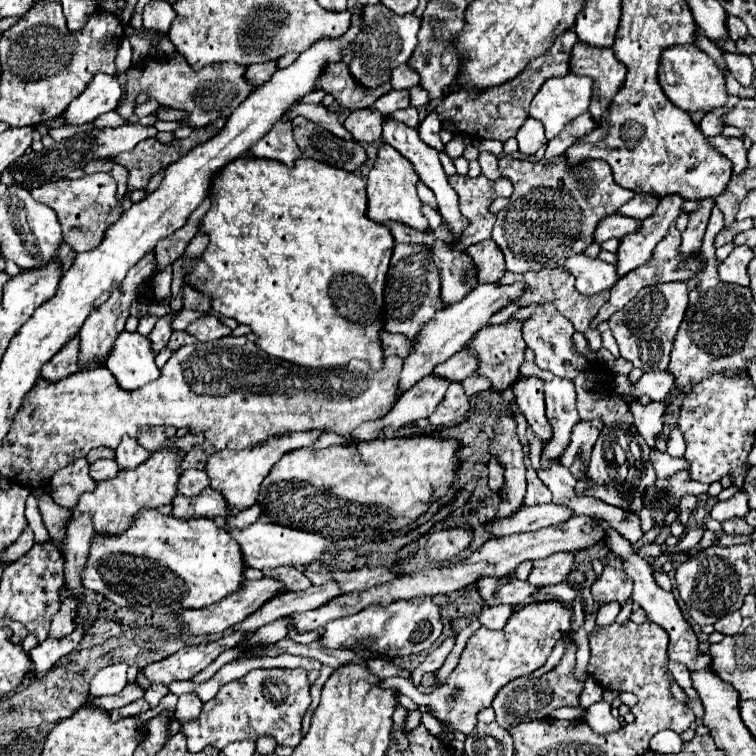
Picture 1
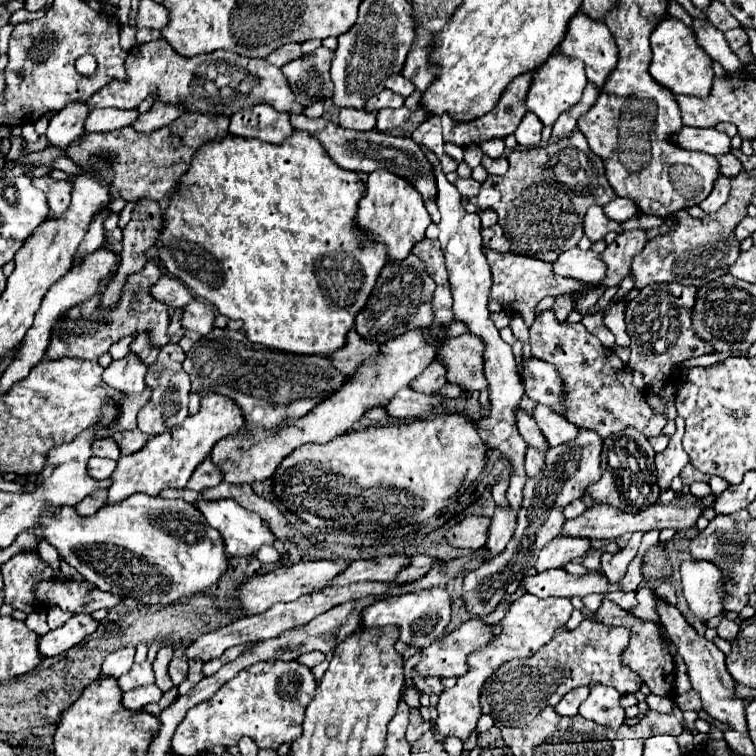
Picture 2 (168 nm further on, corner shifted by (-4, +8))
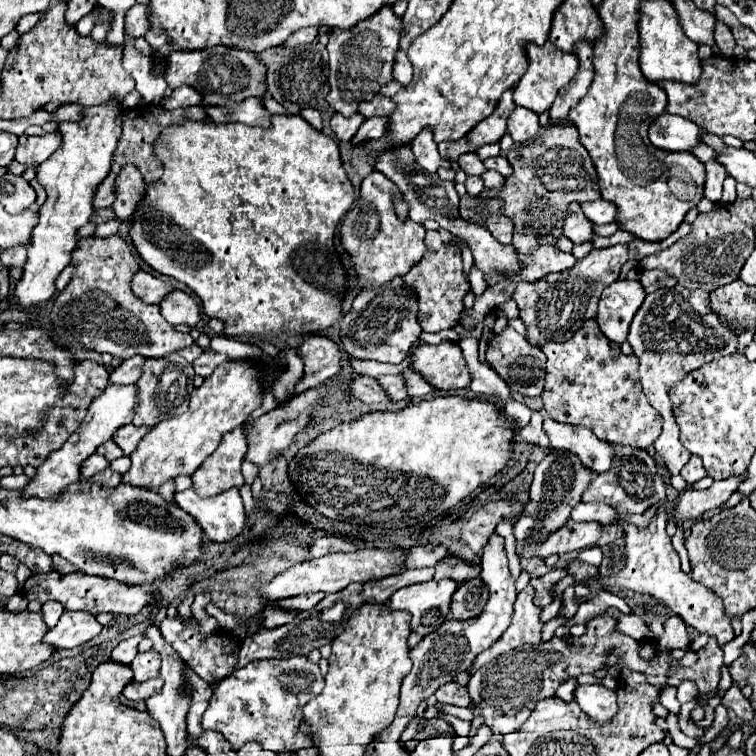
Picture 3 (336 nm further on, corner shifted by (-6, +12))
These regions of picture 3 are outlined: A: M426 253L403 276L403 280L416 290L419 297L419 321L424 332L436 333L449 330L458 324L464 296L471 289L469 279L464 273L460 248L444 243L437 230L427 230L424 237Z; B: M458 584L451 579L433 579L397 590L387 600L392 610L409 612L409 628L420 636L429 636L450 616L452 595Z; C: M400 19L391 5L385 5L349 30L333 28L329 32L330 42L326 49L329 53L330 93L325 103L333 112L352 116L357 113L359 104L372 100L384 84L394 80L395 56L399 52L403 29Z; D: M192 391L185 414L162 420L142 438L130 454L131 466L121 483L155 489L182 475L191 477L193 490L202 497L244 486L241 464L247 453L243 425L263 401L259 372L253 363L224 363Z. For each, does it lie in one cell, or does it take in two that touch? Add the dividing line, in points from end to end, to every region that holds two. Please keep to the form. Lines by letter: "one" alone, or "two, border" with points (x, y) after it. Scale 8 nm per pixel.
A: one
B: one
C: one
D: two, border (242, 427), (238, 426), (229, 431), (191, 476)

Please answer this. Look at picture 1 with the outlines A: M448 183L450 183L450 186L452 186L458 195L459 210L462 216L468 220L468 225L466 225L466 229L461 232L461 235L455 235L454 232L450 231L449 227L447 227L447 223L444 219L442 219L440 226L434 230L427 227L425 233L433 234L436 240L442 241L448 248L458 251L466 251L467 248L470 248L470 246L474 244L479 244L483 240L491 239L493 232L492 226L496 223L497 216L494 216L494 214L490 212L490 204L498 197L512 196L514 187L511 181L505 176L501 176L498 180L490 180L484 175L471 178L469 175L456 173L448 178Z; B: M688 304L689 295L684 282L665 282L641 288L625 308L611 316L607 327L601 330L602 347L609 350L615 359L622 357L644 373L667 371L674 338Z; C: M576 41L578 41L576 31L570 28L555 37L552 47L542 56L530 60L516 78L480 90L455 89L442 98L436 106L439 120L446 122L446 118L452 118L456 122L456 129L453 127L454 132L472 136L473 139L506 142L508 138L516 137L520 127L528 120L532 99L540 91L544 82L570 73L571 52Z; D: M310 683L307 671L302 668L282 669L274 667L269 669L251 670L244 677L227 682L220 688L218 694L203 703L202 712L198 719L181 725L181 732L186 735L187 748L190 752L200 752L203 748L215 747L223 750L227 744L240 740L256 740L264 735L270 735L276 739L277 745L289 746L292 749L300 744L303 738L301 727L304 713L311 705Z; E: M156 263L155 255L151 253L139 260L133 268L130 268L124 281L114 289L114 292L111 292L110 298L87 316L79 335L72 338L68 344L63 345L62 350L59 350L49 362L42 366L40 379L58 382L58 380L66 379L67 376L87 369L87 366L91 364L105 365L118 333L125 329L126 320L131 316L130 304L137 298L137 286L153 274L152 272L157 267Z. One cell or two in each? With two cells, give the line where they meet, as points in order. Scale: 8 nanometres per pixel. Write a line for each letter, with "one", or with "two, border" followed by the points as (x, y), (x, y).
A: one
B: two, border (607, 325), (615, 339), (621, 356)
C: one
D: one
E: two, border (79, 335), (77, 362), (82, 369)

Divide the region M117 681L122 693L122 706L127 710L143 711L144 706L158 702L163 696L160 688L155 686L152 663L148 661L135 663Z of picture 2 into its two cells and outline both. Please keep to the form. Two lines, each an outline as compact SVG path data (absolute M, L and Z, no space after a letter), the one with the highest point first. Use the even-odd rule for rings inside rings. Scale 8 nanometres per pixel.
M148 661L142 662L141 664L135 663L129 672L119 676L117 681L122 694L123 692L133 690L133 688L155 684L152 663L150 664Z
M155 684L133 688L129 692L123 692L121 701L123 708L133 711L143 711L144 706L158 702L163 696Z

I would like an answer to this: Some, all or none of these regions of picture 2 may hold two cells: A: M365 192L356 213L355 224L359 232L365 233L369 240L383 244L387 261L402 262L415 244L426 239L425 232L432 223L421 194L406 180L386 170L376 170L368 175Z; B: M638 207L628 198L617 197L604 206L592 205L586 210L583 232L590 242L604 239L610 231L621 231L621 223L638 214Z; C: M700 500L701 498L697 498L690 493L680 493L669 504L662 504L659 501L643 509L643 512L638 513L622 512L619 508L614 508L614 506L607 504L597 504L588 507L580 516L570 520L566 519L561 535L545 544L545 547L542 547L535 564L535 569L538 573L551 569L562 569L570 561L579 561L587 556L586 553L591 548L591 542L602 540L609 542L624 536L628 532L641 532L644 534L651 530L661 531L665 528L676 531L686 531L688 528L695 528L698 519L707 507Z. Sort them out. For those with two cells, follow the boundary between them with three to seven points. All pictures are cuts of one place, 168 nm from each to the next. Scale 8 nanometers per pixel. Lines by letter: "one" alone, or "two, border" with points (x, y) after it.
A: one
B: two, border (601, 206), (602, 211), (608, 218), (620, 223)
C: two, border (561, 535), (586, 537), (592, 541)

